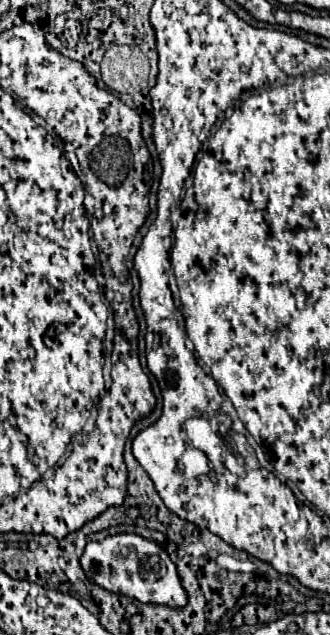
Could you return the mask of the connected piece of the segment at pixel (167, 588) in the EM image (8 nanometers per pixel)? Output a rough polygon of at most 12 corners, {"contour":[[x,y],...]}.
{"contour":[[137,534],[89,542],[93,584],[143,604],[185,606],[175,564]]}

